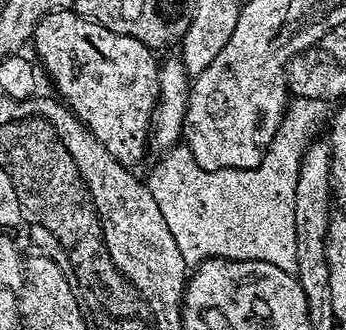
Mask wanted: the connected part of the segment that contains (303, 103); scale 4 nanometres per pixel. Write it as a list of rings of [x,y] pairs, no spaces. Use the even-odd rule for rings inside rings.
[[[294,98],[298,106],[290,102],[294,107],[291,110],[286,107],[287,114],[298,114],[298,122],[290,122],[290,134],[282,134],[286,131],[286,126],[282,122],[278,129],[278,134],[272,140],[270,147],[266,149],[264,160],[260,160],[260,164],[251,170],[205,170],[200,168],[200,164],[196,164],[196,156],[192,156],[192,152],[184,144],[171,147],[165,154],[166,159],[162,164],[151,172],[148,177],[148,185],[152,196],[156,200],[156,204],[160,204],[160,212],[164,216],[164,222],[171,229],[172,236],[175,237],[176,246],[180,250],[180,254],[184,256],[184,260],[188,266],[197,266],[199,263],[206,261],[209,258],[236,259],[244,260],[245,262],[264,262],[270,263],[280,268],[282,271],[296,273],[296,180],[300,176],[300,166],[304,152],[309,148],[311,139],[306,137],[306,106],[310,106],[310,98]]]

